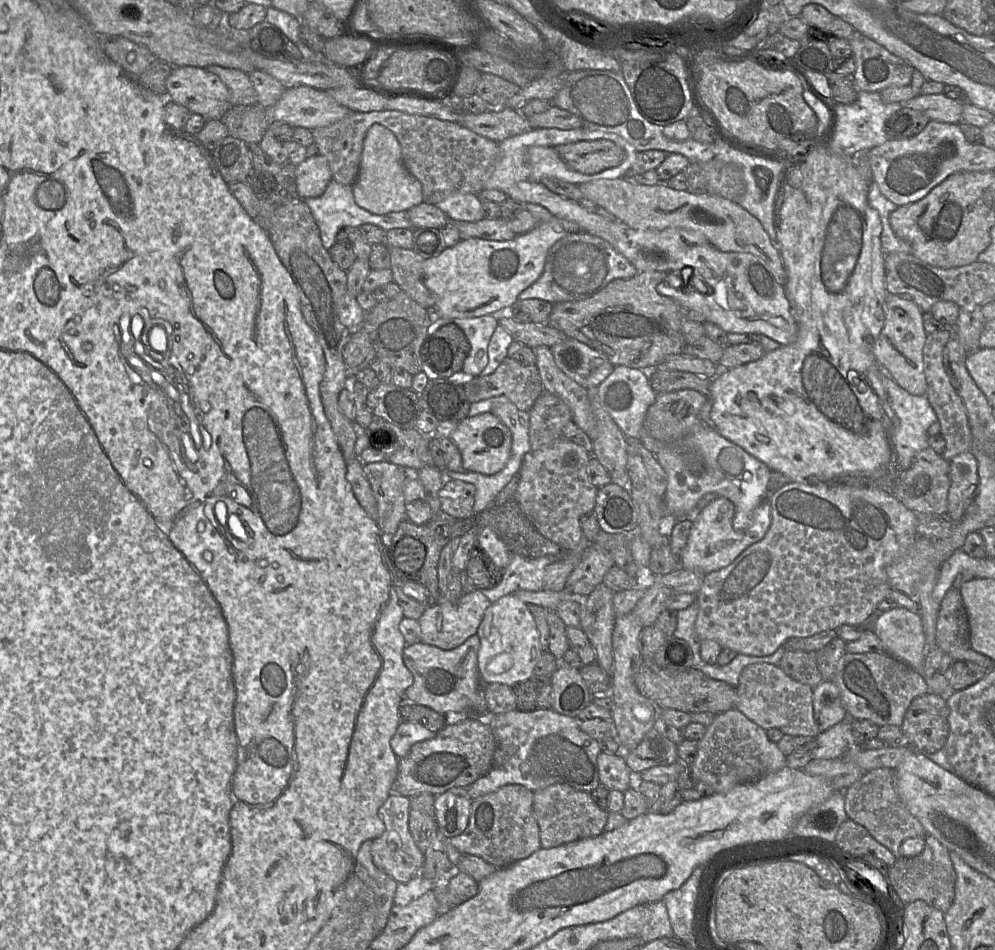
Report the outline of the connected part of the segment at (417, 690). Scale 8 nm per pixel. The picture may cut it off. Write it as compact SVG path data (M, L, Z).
M476 634L452 650L443 650L422 642L407 644L403 651L403 661L412 673L414 682L405 690L404 699L443 714L447 724L467 718L487 719L489 712L485 688L482 687L478 670L479 648L480 639Z

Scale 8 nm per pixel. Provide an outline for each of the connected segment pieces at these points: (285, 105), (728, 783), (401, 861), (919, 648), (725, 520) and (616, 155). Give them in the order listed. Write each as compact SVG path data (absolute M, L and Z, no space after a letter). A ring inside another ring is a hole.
M309 86L285 89L279 101L267 110L271 121L281 121L293 128L309 130L332 125L351 112L337 103L326 91Z
M734 707L717 714L713 722L707 726L704 736L698 741L696 757L690 768L698 781L711 785L715 793L724 794L737 785L756 782L770 773L783 769L786 767L786 757L777 743L768 738L763 728L752 722Z
M391 793L387 800L378 810L379 817L385 824L384 833L372 840L371 854L374 865L383 871L384 873L391 876L398 883L407 883L416 877L418 874L422 875L422 868L425 862L425 853L419 849L416 845L412 834L409 831L409 812L410 812L410 798L404 795Z
M892 608L875 613L871 629L878 636L884 651L911 668L924 668L926 640L919 613L905 608Z
M725 497L710 502L693 522L687 545L680 557L680 567L700 570L704 574L728 566L745 549L763 539L771 524L771 505L764 499L754 510L750 525L741 531L733 528L734 504Z
M605 139L579 141L554 148L567 167L582 174L596 174L617 167L625 159L624 150Z

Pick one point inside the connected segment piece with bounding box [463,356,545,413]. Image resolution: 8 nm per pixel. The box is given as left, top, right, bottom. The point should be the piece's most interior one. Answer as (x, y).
(522, 385)

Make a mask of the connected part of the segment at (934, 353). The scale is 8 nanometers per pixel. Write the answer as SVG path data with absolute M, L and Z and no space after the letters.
M946 328L927 335L923 348L923 367L927 382L926 397L937 415L941 425L940 434L944 437L946 446L941 457L948 462L956 455L970 451L972 445L972 434L967 417L967 412L962 399L952 386L950 378L944 369L943 350L949 341L951 330Z

